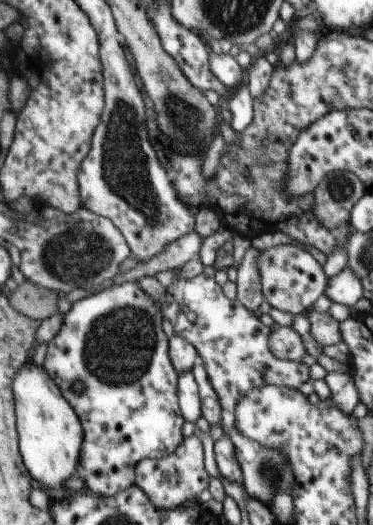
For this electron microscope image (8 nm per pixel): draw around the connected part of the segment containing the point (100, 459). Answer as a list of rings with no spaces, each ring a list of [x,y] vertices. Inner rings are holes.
[[[135,281],[103,286],[95,295],[87,296],[72,304],[71,309],[64,316],[64,323],[59,334],[49,341],[43,368],[51,375],[54,383],[59,387],[64,399],[74,408],[80,418],[84,439],[80,450],[79,465],[76,474],[85,482],[85,490],[102,497],[114,497],[117,493],[128,489],[135,483],[135,467],[139,461],[146,458],[163,458],[174,453],[182,443],[182,425],[185,422],[179,406],[177,385],[179,375],[175,371],[169,356],[169,339],[163,330],[163,313],[159,303],[154,301]],[[80,382],[83,390],[73,392],[73,384]]]

